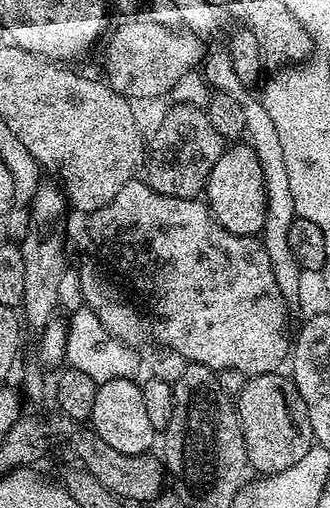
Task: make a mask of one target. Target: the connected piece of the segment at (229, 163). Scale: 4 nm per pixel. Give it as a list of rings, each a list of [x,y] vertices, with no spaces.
[[[249,143],[224,147],[217,166],[213,166],[213,174],[207,179],[205,203],[225,230],[238,236],[258,237],[262,233],[266,218],[265,181],[257,154]]]

